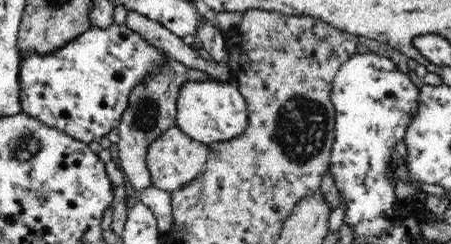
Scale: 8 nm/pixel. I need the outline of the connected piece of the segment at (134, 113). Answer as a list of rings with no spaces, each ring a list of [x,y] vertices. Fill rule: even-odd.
[[[167,60],[152,78],[136,85],[132,95],[129,96],[128,108],[123,112],[118,125],[120,141],[113,152],[125,181],[130,182],[131,187],[137,191],[153,187],[153,178],[151,178],[151,172],[146,164],[148,149],[161,134],[176,125],[176,103],[180,87],[188,81],[213,81],[223,84],[232,82],[231,79],[222,80],[209,72],[201,71],[201,69],[191,69],[177,60]]]

